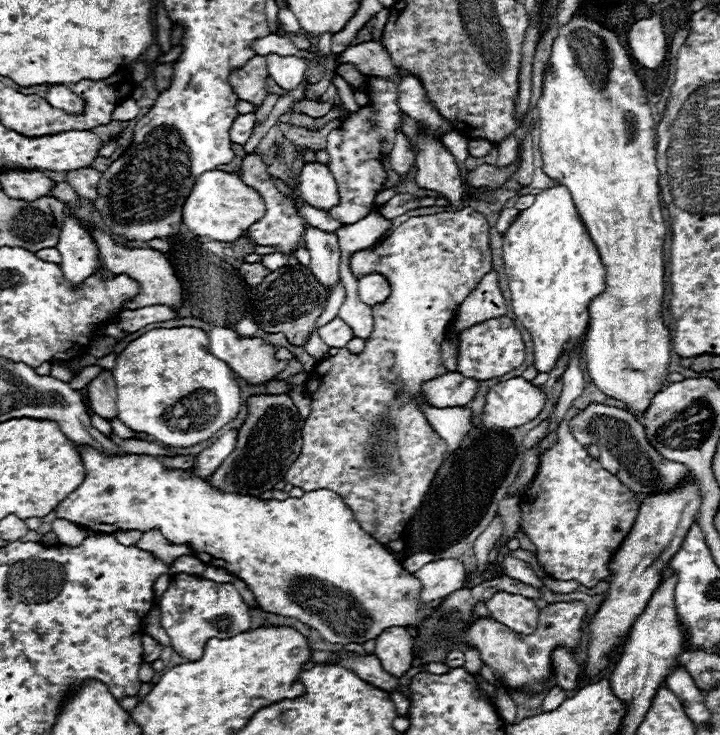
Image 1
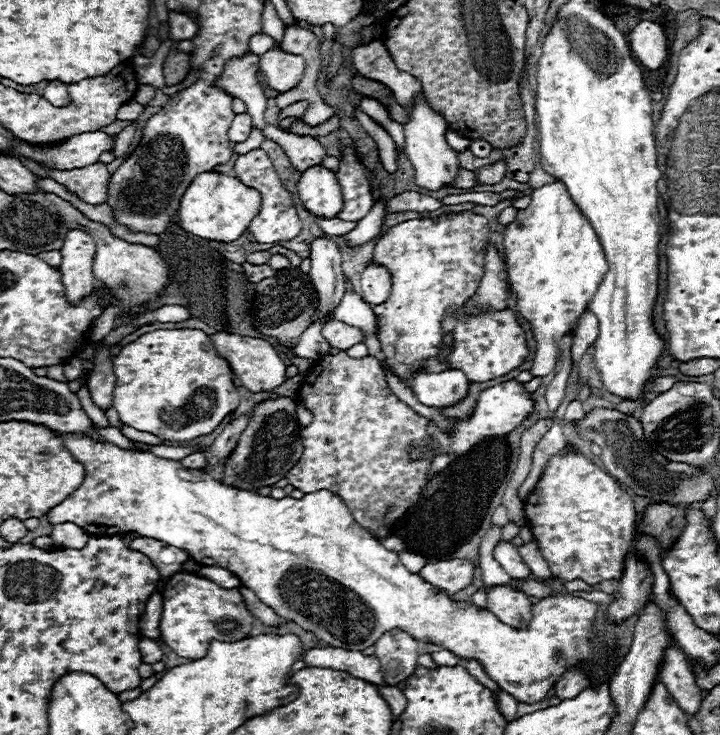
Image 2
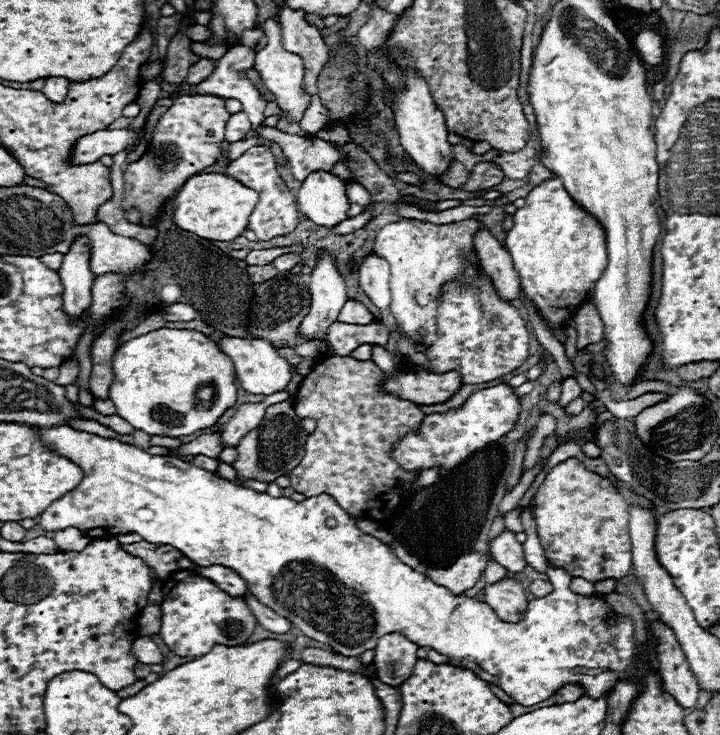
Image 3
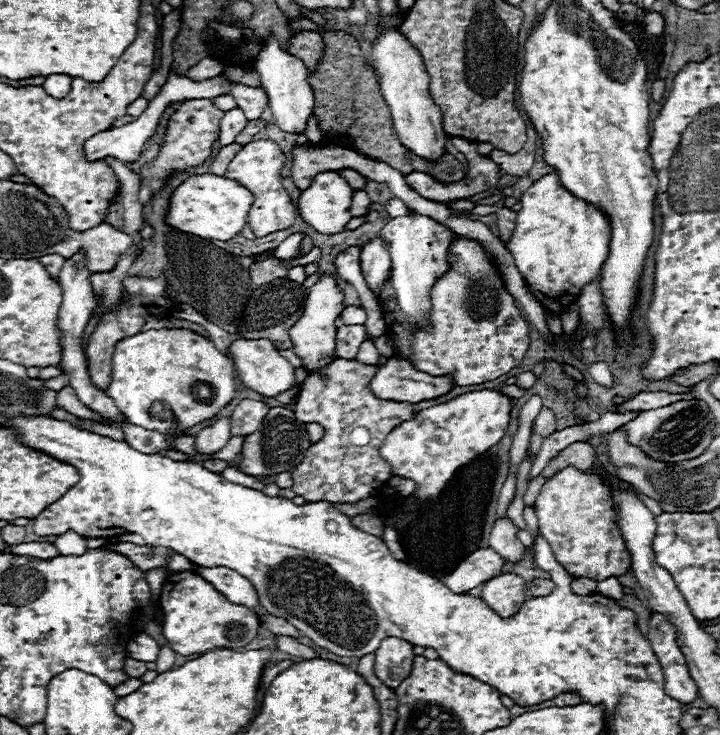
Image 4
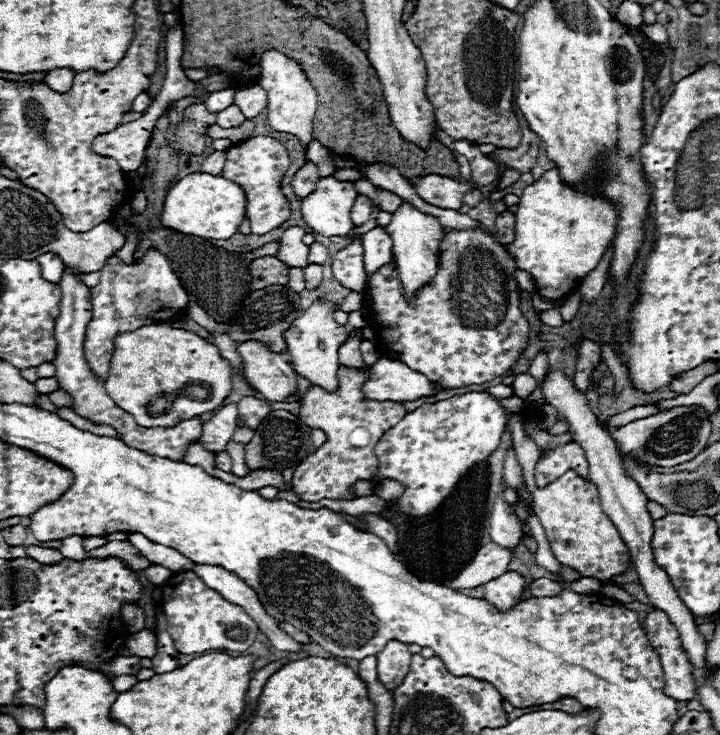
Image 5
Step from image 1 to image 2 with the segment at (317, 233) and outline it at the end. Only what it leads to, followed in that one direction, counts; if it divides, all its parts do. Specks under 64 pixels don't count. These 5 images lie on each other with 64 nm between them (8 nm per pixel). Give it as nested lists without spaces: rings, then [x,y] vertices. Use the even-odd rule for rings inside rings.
[[[318,238],[312,242],[312,270],[310,270],[310,280],[316,288],[318,294],[318,306],[312,316],[312,322],[318,318],[328,316],[330,312],[336,310],[336,306],[344,298],[344,274],[342,274],[342,258],[340,250],[336,248],[334,242]]]

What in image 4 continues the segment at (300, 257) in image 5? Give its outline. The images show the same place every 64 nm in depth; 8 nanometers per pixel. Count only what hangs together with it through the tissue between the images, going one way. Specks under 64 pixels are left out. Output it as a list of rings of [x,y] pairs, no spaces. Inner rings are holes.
[[[296,232],[296,234],[290,234],[276,250],[274,250],[274,256],[278,260],[292,260],[292,258],[300,258],[300,242],[302,242],[304,234]]]

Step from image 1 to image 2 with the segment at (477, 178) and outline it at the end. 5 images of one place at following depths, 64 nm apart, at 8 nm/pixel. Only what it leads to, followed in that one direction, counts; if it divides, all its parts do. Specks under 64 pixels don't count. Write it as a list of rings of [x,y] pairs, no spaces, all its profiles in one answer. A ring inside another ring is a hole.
[[[458,168],[458,178],[452,182],[452,188],[472,188],[474,184],[474,172]]]

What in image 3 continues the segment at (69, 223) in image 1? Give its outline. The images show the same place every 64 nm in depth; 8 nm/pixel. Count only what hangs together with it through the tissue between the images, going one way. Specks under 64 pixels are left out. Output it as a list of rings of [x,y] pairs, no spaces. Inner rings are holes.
[[[78,238],[58,270],[64,286],[62,308],[70,318],[80,318],[84,310],[92,304],[92,282],[94,274],[90,270],[90,246],[88,238]]]

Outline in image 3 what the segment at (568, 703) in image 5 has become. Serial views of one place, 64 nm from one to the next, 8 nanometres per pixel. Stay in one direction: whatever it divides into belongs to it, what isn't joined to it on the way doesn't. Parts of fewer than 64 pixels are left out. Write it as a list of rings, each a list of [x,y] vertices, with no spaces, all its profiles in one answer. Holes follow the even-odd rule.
[[[564,686],[562,690],[558,690],[552,698],[548,698],[548,700],[544,700],[542,704],[538,704],[538,706],[552,706],[552,704],[564,704],[564,702],[576,702],[580,696],[584,694],[584,690],[582,690],[582,686]]]

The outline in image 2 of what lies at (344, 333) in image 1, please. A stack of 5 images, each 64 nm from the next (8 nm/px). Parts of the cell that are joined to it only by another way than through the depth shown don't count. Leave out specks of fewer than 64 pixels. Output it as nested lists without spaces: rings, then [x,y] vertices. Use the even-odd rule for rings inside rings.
[[[338,320],[326,322],[324,328],[322,328],[322,336],[336,350],[348,350],[350,346],[354,346],[358,342],[364,342],[362,330],[358,330],[354,326],[348,326],[344,322],[338,322]]]

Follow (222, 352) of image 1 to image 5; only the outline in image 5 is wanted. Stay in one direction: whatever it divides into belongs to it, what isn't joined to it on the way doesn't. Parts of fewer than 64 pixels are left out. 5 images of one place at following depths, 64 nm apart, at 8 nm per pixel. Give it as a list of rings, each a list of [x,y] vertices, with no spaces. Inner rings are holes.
[[[242,342],[238,344],[238,354],[244,362],[244,378],[266,398],[272,402],[284,402],[288,396],[298,390],[298,374],[294,368],[280,356],[270,350],[262,342]]]

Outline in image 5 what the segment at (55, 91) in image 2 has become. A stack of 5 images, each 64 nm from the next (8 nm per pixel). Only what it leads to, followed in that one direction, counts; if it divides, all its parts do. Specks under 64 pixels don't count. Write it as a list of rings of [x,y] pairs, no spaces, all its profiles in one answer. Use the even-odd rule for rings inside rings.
[[[56,68],[56,70],[46,72],[44,82],[48,82],[48,86],[52,86],[52,90],[56,90],[56,92],[68,92],[72,86],[74,74],[76,72],[70,68]]]

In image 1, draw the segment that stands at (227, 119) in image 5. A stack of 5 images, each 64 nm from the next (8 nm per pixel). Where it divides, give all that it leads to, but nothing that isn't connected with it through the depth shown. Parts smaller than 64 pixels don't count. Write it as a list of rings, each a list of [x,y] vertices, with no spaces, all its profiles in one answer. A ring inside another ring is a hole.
[[[240,114],[230,128],[230,140],[234,144],[246,144],[246,140],[250,138],[254,126],[256,126],[256,114]]]

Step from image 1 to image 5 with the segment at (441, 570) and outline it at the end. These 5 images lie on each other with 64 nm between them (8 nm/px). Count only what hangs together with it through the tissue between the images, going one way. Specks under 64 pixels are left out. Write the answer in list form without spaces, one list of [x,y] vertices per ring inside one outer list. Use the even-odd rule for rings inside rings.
[[[496,542],[484,544],[472,562],[458,574],[456,580],[452,580],[454,588],[476,588],[492,578],[498,578],[500,574],[508,572],[508,564],[514,558],[514,550],[502,548]]]

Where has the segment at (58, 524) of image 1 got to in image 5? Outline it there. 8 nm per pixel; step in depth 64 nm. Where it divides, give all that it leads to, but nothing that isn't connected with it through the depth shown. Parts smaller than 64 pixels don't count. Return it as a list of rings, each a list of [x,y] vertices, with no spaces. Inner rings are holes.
[[[76,535],[69,536],[62,540],[59,551],[64,558],[68,558],[68,560],[76,560],[76,562],[86,560],[86,556],[88,556],[83,546],[83,537]]]

